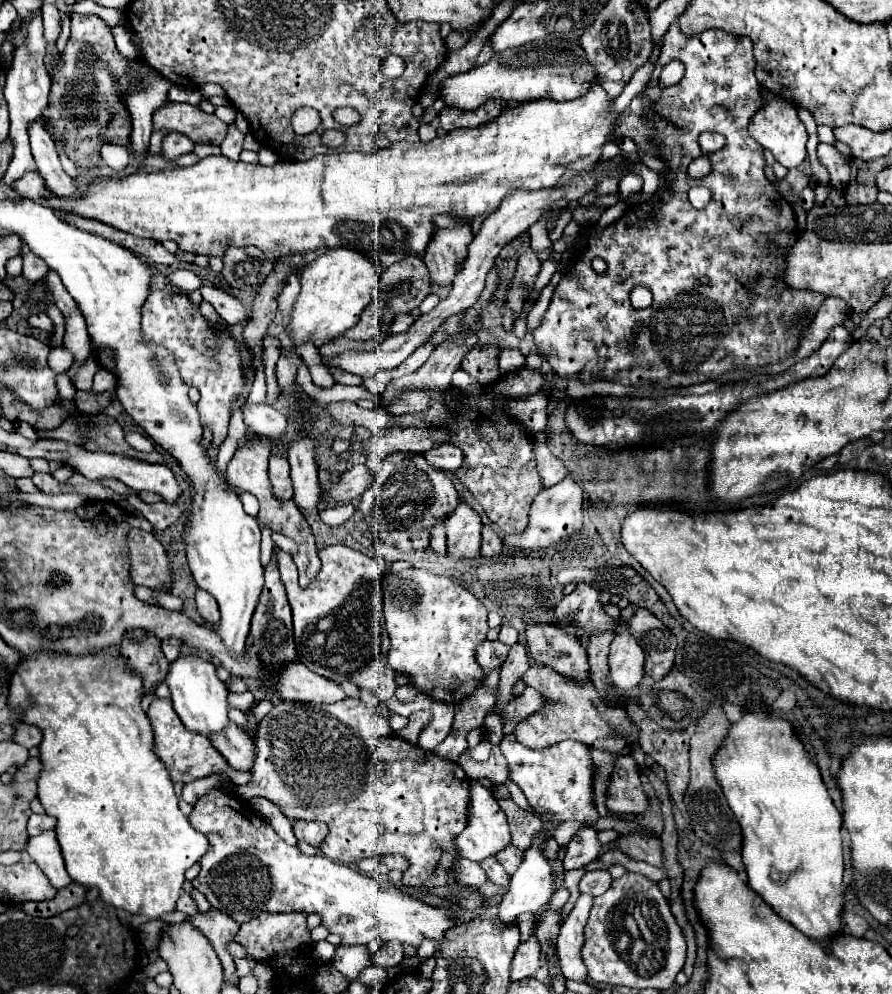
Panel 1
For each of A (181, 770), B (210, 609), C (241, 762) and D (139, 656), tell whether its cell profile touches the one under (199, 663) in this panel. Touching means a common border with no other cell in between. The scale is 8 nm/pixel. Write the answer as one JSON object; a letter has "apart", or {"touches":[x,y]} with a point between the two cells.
{"A":{"touches":[182,722]},"B":"apart","C":{"touches":[220,731]},"D":{"touches":[167,671]}}

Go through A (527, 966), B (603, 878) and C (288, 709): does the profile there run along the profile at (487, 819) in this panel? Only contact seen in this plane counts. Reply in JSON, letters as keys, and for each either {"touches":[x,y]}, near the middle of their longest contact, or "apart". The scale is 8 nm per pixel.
{"A":"apart","B":"apart","C":{"touches":[467,819]}}

